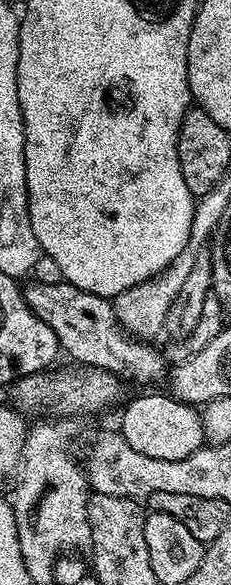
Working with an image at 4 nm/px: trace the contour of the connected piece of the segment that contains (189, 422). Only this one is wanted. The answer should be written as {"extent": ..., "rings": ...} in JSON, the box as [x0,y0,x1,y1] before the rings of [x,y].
{"extent":[120,393,204,461],"rings":[[[150,393],[147,397],[136,398],[122,413],[120,432],[128,447],[140,451],[140,455],[173,461],[188,459],[188,455],[192,455],[204,445],[201,412],[185,401],[163,393]]]}

